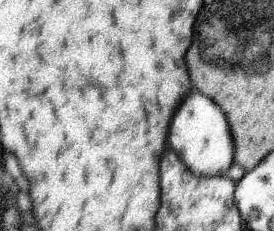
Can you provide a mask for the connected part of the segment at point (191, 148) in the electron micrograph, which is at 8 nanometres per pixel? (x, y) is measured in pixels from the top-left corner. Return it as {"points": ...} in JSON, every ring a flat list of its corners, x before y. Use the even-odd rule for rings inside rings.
{"points":[[194,88,180,102,178,110,172,116,168,144,179,154,184,166,196,176,228,175,228,170,233,165,234,138,225,112,210,97]]}

